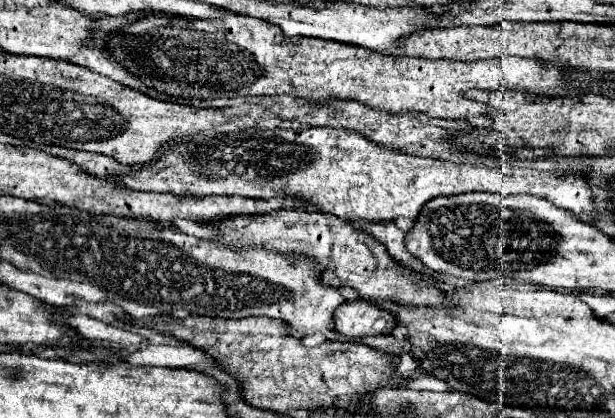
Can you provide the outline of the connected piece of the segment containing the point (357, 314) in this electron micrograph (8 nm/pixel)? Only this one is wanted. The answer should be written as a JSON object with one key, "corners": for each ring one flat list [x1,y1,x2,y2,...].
{"corners":[[369,301,343,303,335,311,335,331,349,339,363,335,387,335,395,327,395,317]]}

